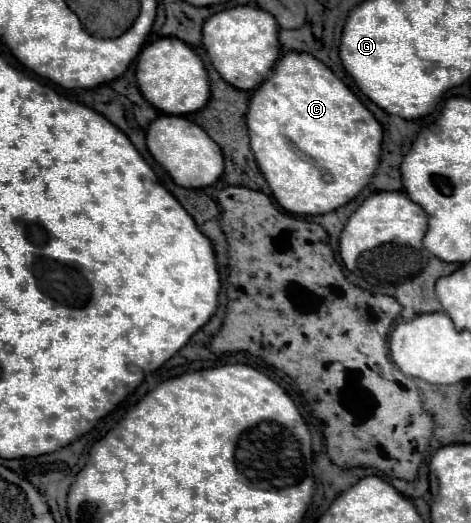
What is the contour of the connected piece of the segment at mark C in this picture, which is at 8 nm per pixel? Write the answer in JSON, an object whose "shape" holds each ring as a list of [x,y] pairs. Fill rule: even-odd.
{"shape":[[[290,51],[286,53],[278,65],[274,67],[270,79],[266,79],[254,93],[252,93],[248,105],[248,113],[246,113],[246,125],[248,129],[248,137],[250,137],[250,147],[252,153],[256,157],[256,163],[262,171],[262,175],[266,177],[272,195],[276,197],[276,201],[290,213],[296,215],[322,215],[322,213],[330,213],[336,211],[338,207],[346,205],[348,201],[352,201],[368,183],[378,168],[380,163],[380,153],[382,153],[382,127],[380,123],[374,119],[374,115],[362,105],[362,101],[346,87],[342,80],[338,78],[322,61],[318,61],[316,57],[312,57],[310,53],[298,53],[298,51]]]}

